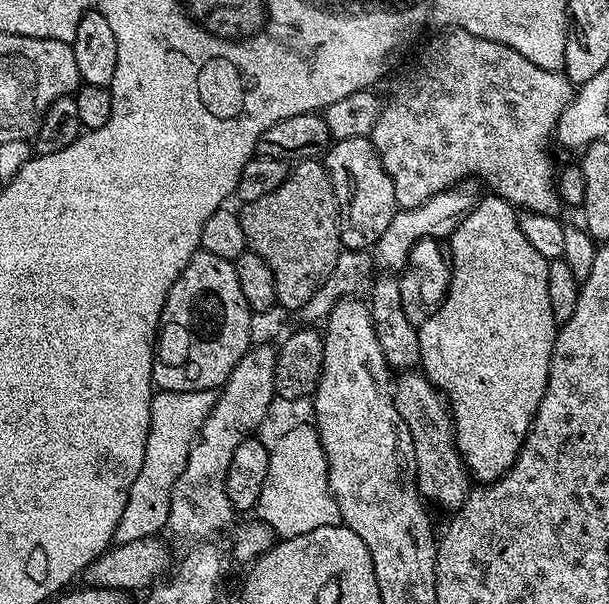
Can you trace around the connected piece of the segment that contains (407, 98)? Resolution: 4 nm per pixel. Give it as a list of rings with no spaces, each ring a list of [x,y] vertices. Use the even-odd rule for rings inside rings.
[[[445,30],[440,34],[442,36],[435,37],[426,46],[425,53],[421,56],[421,76],[415,77],[410,88],[405,88],[402,92],[395,93],[393,101],[390,104],[386,103],[382,107],[371,137],[375,150],[387,170],[391,182],[395,186],[398,209],[414,208],[423,202],[427,202],[427,198],[431,198],[443,190],[453,188],[457,184],[468,181],[470,178],[476,178],[482,185],[485,183],[489,187],[488,191],[492,195],[501,196],[514,206],[523,206],[526,212],[538,212],[541,215],[556,217],[560,213],[559,210],[562,211],[563,205],[561,197],[557,195],[553,160],[545,153],[545,147],[548,146],[549,140],[551,144],[551,137],[557,127],[559,114],[563,114],[563,110],[573,98],[575,88],[574,85],[569,85],[571,83],[570,77],[561,72],[543,70],[539,66],[535,66],[535,62],[527,62],[527,58],[523,58],[523,54],[519,54],[519,50],[511,50],[507,46],[503,46],[499,42],[491,42],[487,38],[472,36],[460,30]]]

